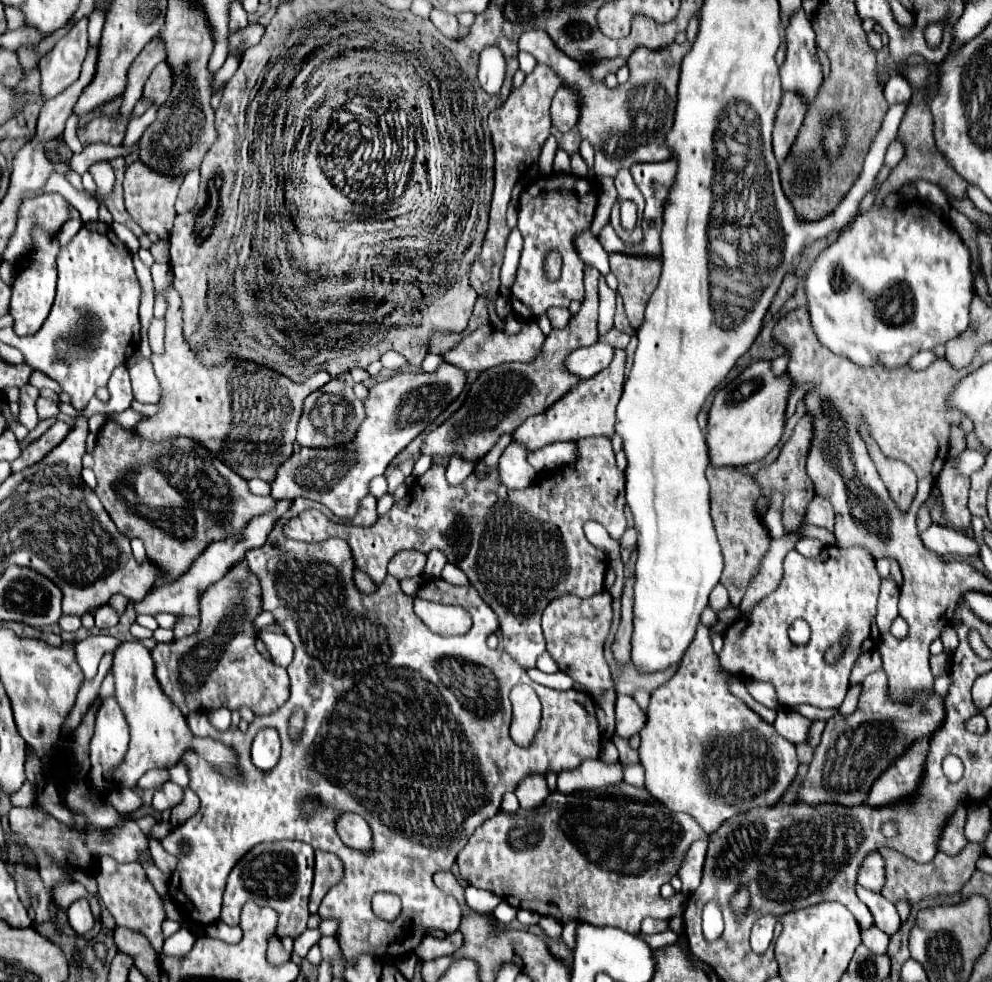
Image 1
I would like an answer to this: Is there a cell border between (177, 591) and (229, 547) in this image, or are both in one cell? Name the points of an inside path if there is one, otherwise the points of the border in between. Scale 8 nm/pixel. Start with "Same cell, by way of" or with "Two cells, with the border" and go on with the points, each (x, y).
Same cell, by way of (176, 589)

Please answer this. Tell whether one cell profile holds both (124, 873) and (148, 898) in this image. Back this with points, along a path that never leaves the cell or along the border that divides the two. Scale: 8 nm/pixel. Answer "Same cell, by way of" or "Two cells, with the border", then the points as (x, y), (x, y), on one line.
Same cell, by way of (137, 886)

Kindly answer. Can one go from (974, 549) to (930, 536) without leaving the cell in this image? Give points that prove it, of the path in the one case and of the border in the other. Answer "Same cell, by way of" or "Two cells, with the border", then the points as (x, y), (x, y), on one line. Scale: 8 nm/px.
Same cell, by way of (951, 539)

